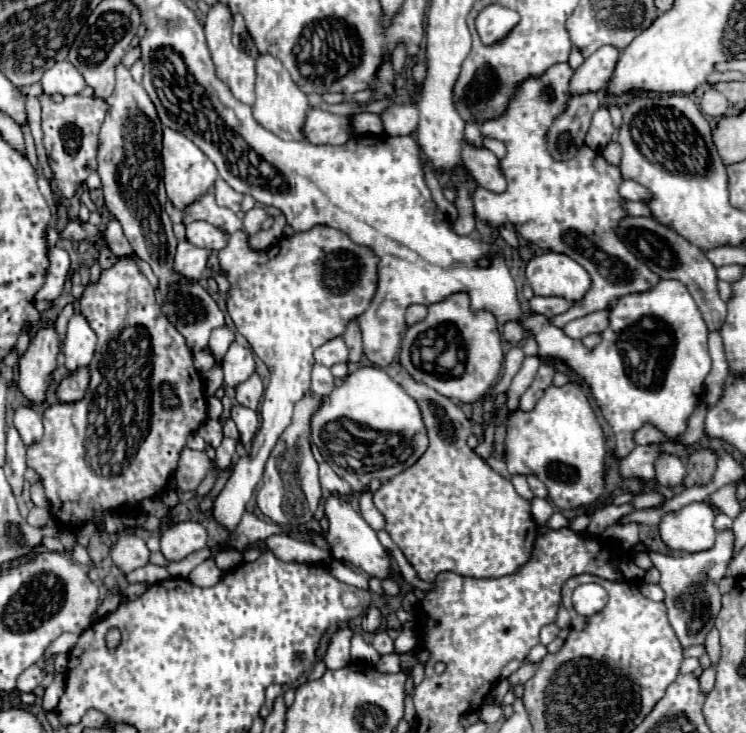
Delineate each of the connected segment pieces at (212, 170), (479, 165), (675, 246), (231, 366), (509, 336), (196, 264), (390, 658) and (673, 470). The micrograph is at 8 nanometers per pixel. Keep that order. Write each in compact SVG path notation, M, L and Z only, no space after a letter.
M164 128L164 148L162 148L162 162L164 162L164 184L168 200L178 208L184 210L188 204L196 202L204 192L208 192L214 186L214 180L218 176L216 166L206 158L206 154L190 142L184 134Z
M464 144L462 158L464 158L464 166L474 176L478 186L482 186L490 192L496 192L496 194L506 190L506 178L500 170L499 159L490 150Z
M628 216L626 220L620 222L618 228L620 240L626 244L626 248L650 270L654 270L660 278L674 278L680 280L692 294L692 298L698 302L698 308L702 312L702 318L708 326L708 330L720 330L722 320L726 318L726 302L720 300L718 296L718 276L714 264L706 258L706 254L690 244L686 238L682 238L678 232L674 232L668 226L662 226L654 218L634 218Z
M232 344L222 360L222 370L224 370L224 382L226 386L230 388L236 388L238 384L246 382L254 370L256 370L256 364L254 364L254 356L252 356L252 350L240 346L240 344Z
M508 322L508 324L504 324L504 328L502 328L502 336L504 336L504 340L506 340L506 342L510 342L512 346L522 344L522 340L526 338L526 334L524 334L522 326L520 326L520 324L516 324L516 322Z
M180 242L174 256L174 272L182 274L184 278L190 278L190 282L198 282L210 254L212 250L208 248L198 248L190 242Z
M386 654L376 664L378 672L400 672L400 658L398 654Z
M664 454L656 462L656 482L666 488L678 488L686 478L686 466L680 458Z

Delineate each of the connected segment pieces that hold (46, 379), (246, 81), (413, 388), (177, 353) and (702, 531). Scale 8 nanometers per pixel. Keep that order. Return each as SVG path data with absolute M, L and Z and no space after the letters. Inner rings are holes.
M40 328L26 354L20 358L20 378L18 388L32 404L42 404L46 400L46 390L56 370L58 356L58 334L54 328Z
M214 4L206 16L206 24L204 24L204 32L206 32L206 40L208 40L208 50L212 56L212 62L216 66L216 74L218 78L222 78L222 82L226 82L226 86L230 86L234 98L238 98L244 104L254 104L254 80L256 80L256 60L250 58L244 50L238 50L232 44L232 14L224 4Z
M402 372L402 386L420 404L430 446L414 466L394 476L374 492L374 506L386 518L384 530L412 564L418 578L426 582L432 582L440 572L456 572L470 578L500 578L518 572L530 560L532 546L538 536L538 524L532 520L530 502L518 496L510 480L494 472L466 444L472 434L472 426L458 404L440 396L430 386L416 382L406 372Z
M122 258L110 270L102 270L98 284L90 284L84 290L80 312L98 336L96 354L90 362L90 388L80 402L48 406L44 412L44 438L28 448L28 466L40 474L50 512L64 524L60 528L70 532L88 524L96 512L128 512L144 498L160 496L178 466L186 438L206 420L202 374L194 368L192 352L184 336L170 324L166 314L162 314L154 298L154 288L134 260ZM164 380L170 382L180 396L180 408L176 410L168 410L160 404L158 386Z
M692 502L680 512L666 514L660 522L660 536L672 550L700 552L716 542L714 514L704 502Z

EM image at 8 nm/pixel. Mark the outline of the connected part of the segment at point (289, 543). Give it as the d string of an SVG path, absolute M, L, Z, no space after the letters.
M270 536L266 538L264 546L272 550L280 560L286 562L308 562L308 564L318 564L318 562L328 562L330 554L326 550L320 550L314 544L300 542L292 536Z

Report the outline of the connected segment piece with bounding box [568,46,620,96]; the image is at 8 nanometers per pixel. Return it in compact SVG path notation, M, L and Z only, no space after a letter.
M602 46L600 50L596 50L572 74L568 94L574 96L574 94L588 94L588 92L602 90L614 72L618 56L620 56L620 50L614 46Z

